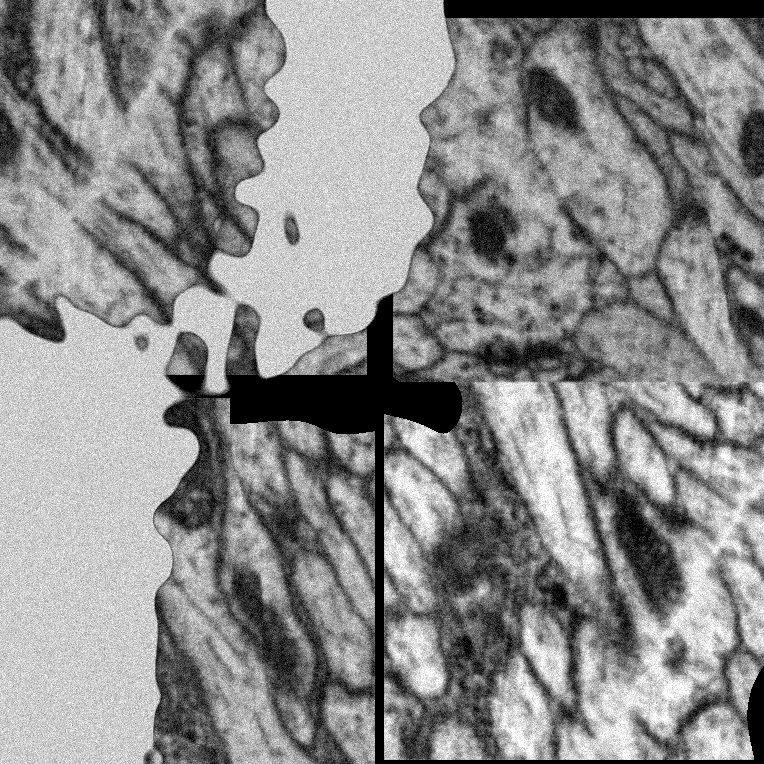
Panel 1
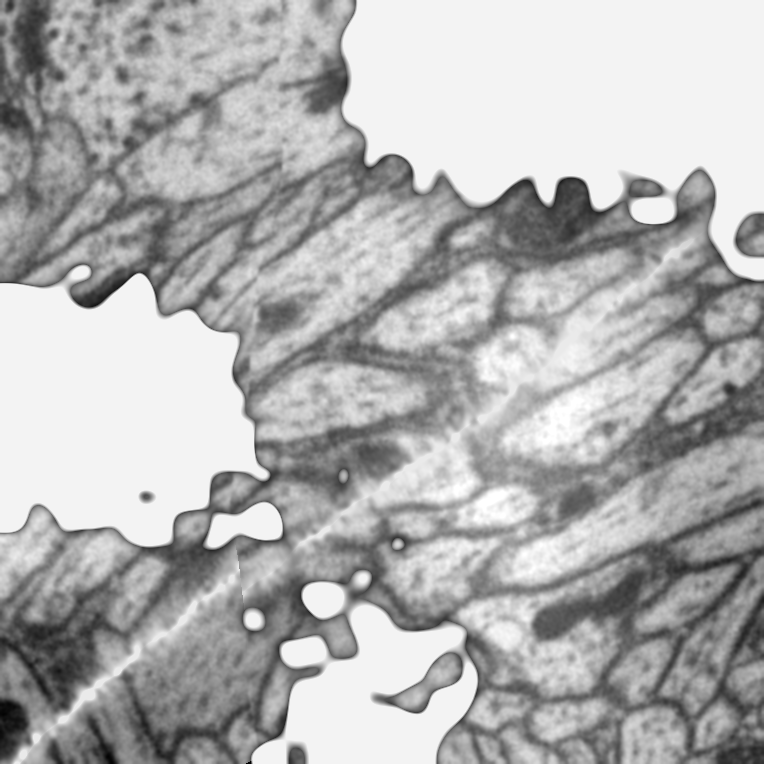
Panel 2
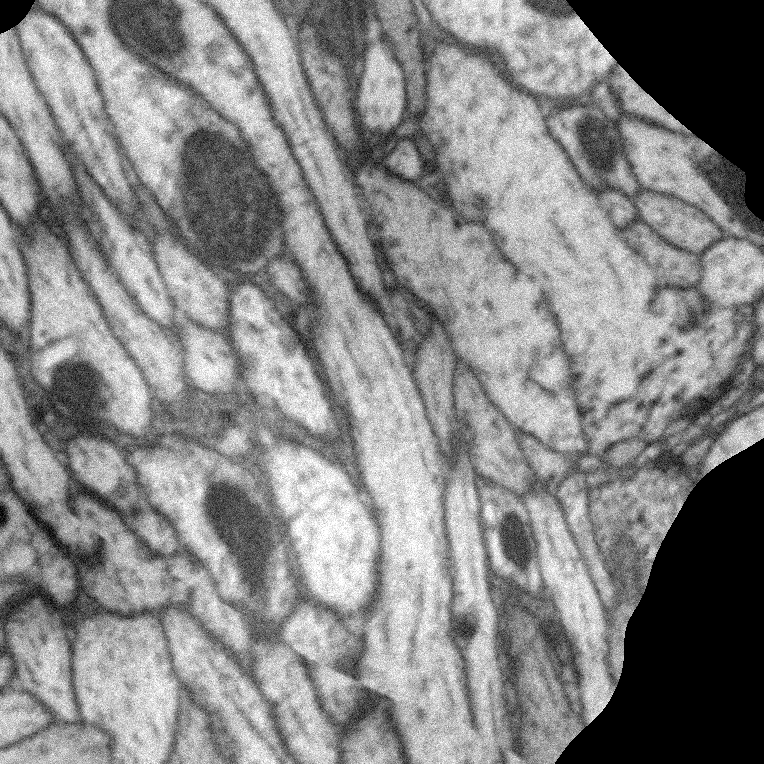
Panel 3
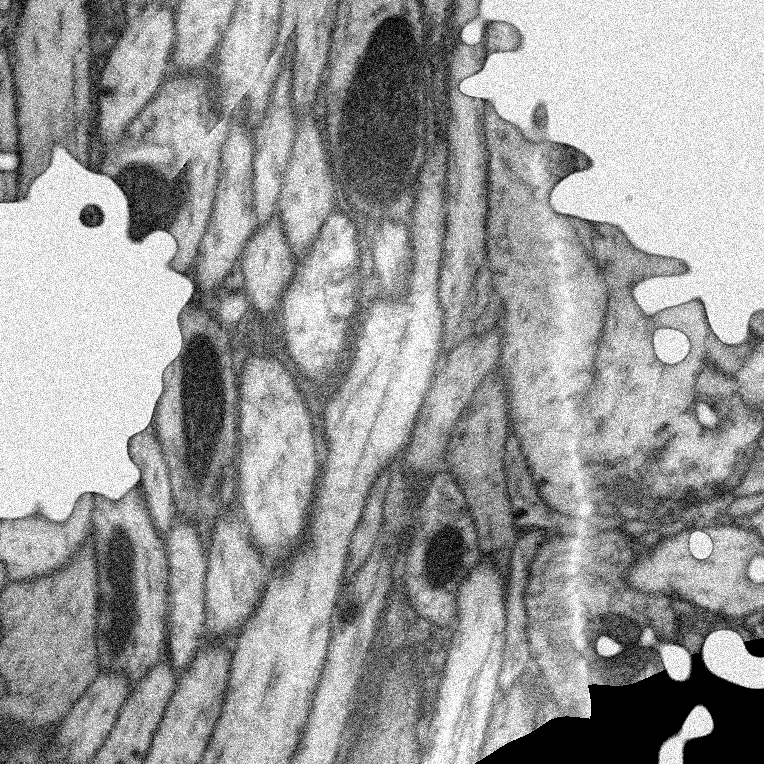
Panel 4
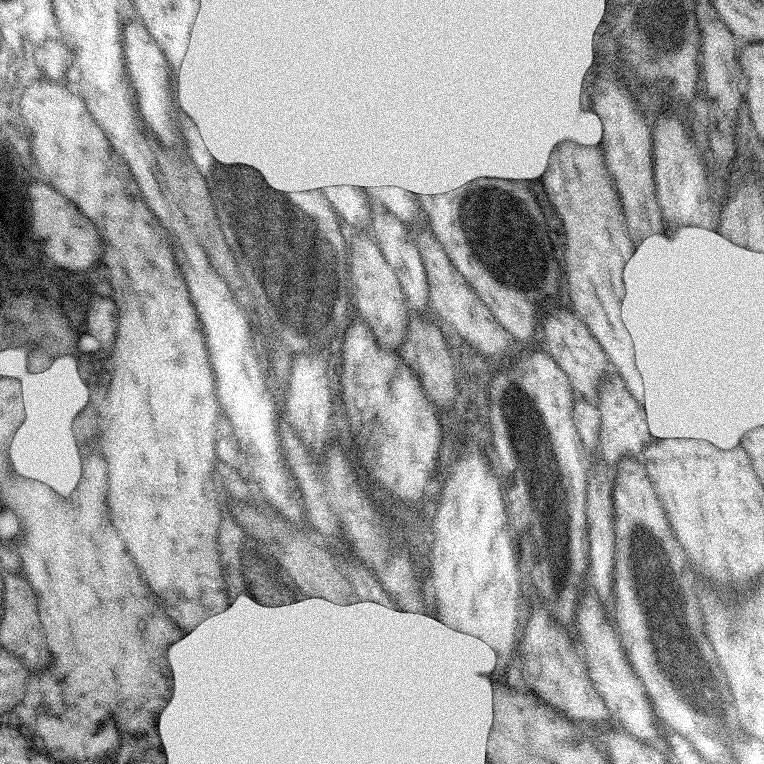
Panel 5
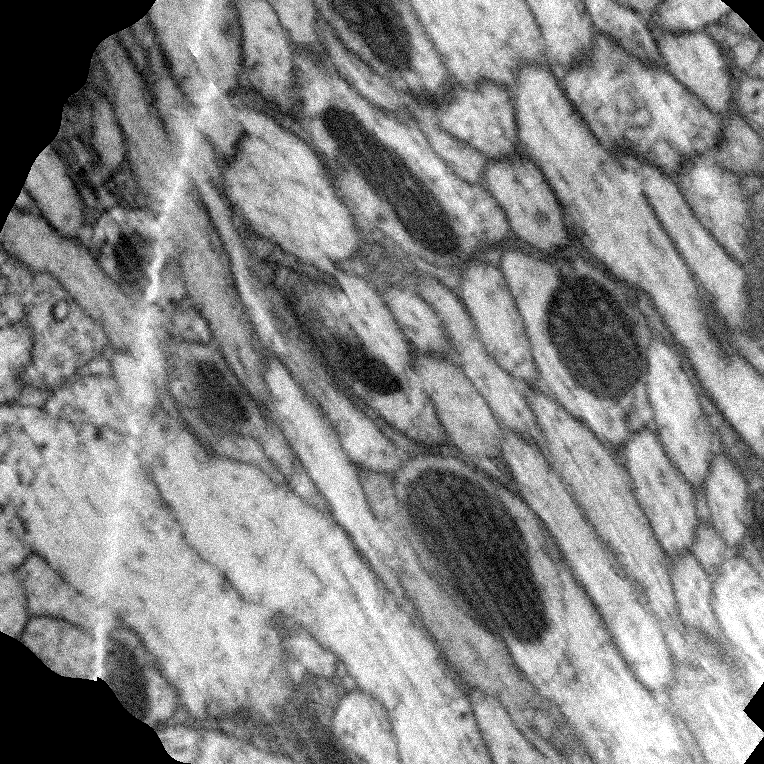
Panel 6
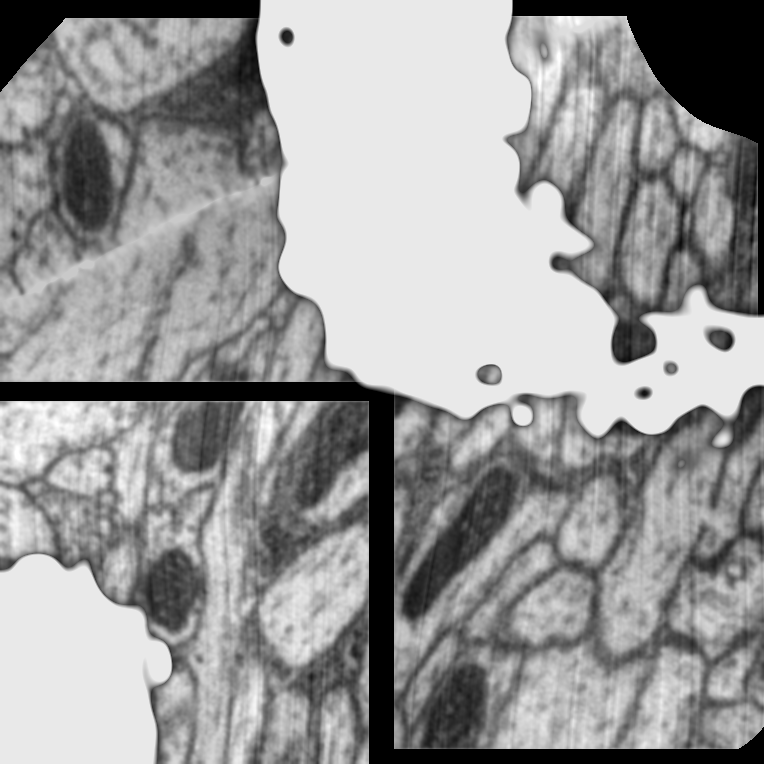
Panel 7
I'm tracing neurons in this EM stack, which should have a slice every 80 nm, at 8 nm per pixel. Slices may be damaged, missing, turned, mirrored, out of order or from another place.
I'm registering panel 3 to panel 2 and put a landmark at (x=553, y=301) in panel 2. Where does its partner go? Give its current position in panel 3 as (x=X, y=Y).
(x=175, y=281)

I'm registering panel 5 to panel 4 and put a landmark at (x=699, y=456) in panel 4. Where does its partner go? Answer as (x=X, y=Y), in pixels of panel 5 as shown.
(x=83, y=727)

